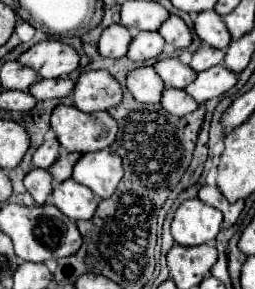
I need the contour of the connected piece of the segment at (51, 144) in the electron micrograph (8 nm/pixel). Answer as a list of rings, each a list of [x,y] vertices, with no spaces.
[[[47,131],[43,145],[37,147],[35,153],[33,153],[33,165],[41,167],[41,169],[49,169],[57,157],[59,157],[57,137],[55,137],[53,131]]]

